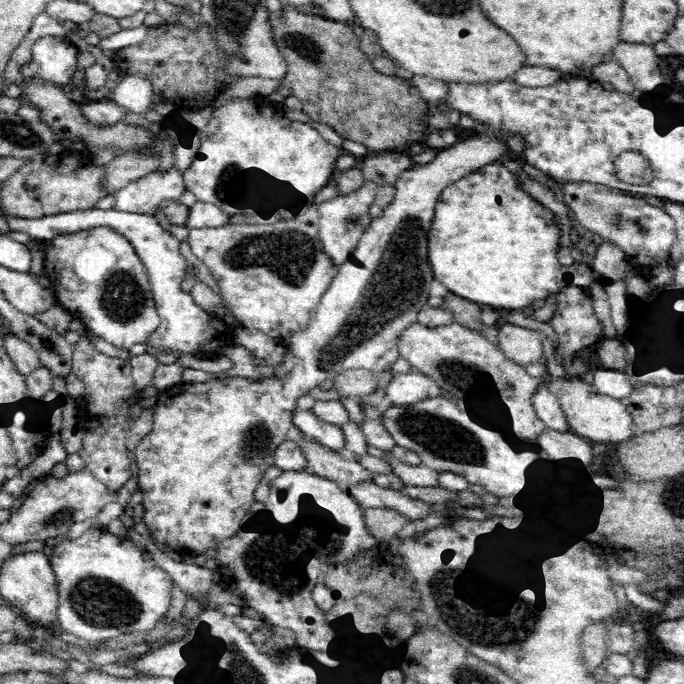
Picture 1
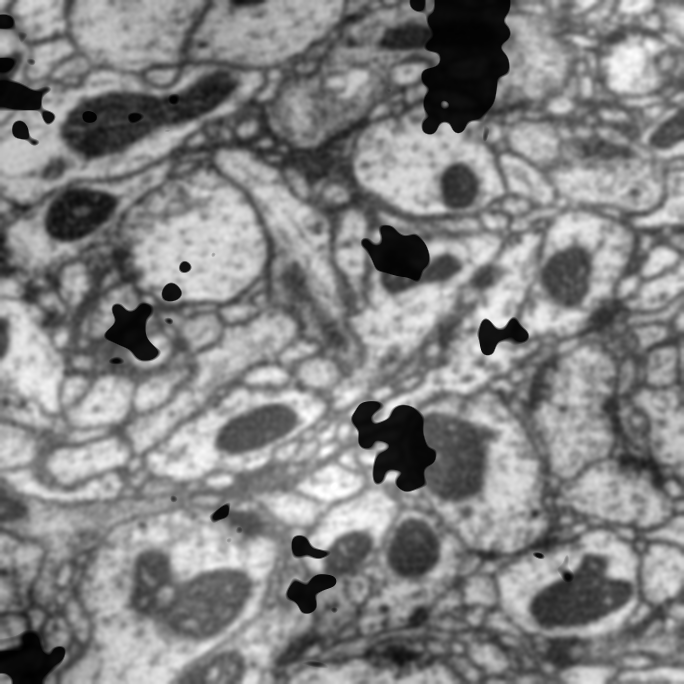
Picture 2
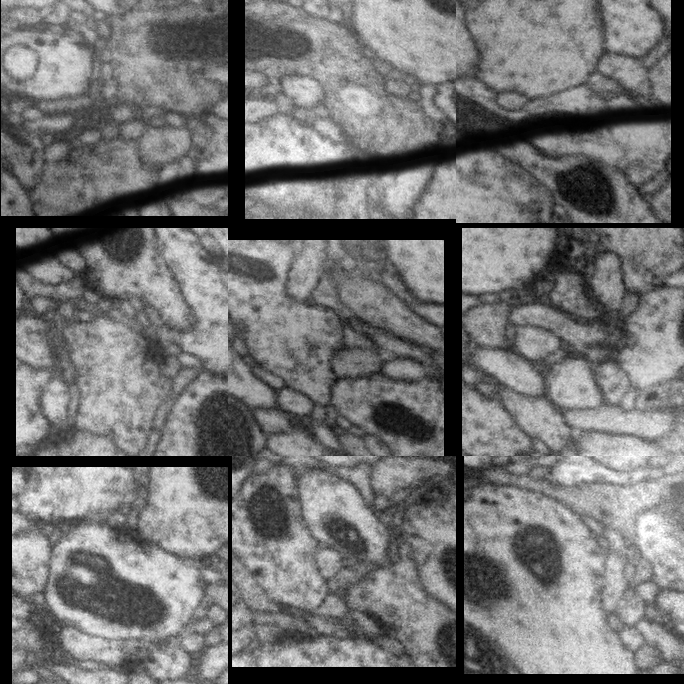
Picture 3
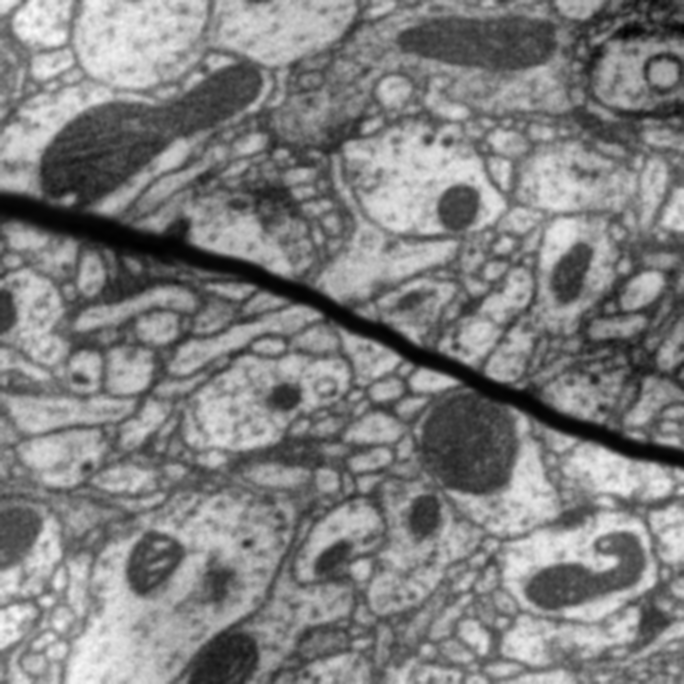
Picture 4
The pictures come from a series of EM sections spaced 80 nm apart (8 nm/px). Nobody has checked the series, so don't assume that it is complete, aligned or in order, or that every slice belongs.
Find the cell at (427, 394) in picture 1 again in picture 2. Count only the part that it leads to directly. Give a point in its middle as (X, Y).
(266, 375)

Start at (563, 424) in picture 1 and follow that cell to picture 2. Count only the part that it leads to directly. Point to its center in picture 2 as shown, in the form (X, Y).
(154, 391)

